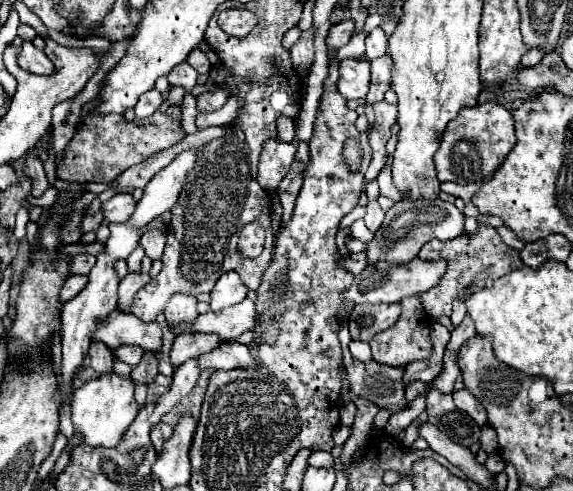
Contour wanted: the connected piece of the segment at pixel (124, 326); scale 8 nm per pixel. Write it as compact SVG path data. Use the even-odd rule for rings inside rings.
M113 311L105 321L99 321L93 331L93 341L105 343L111 351L119 345L139 345L157 351L161 347L161 337L163 333L157 323L143 323L139 317L119 311Z

